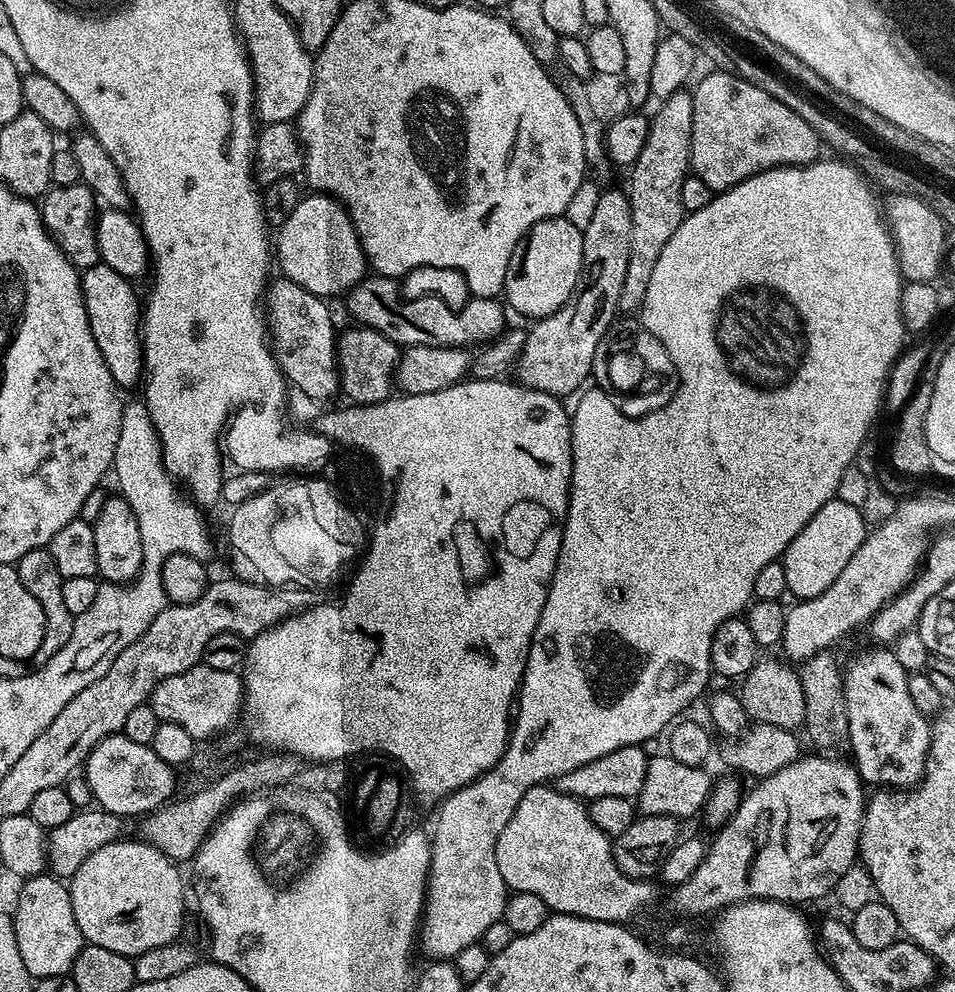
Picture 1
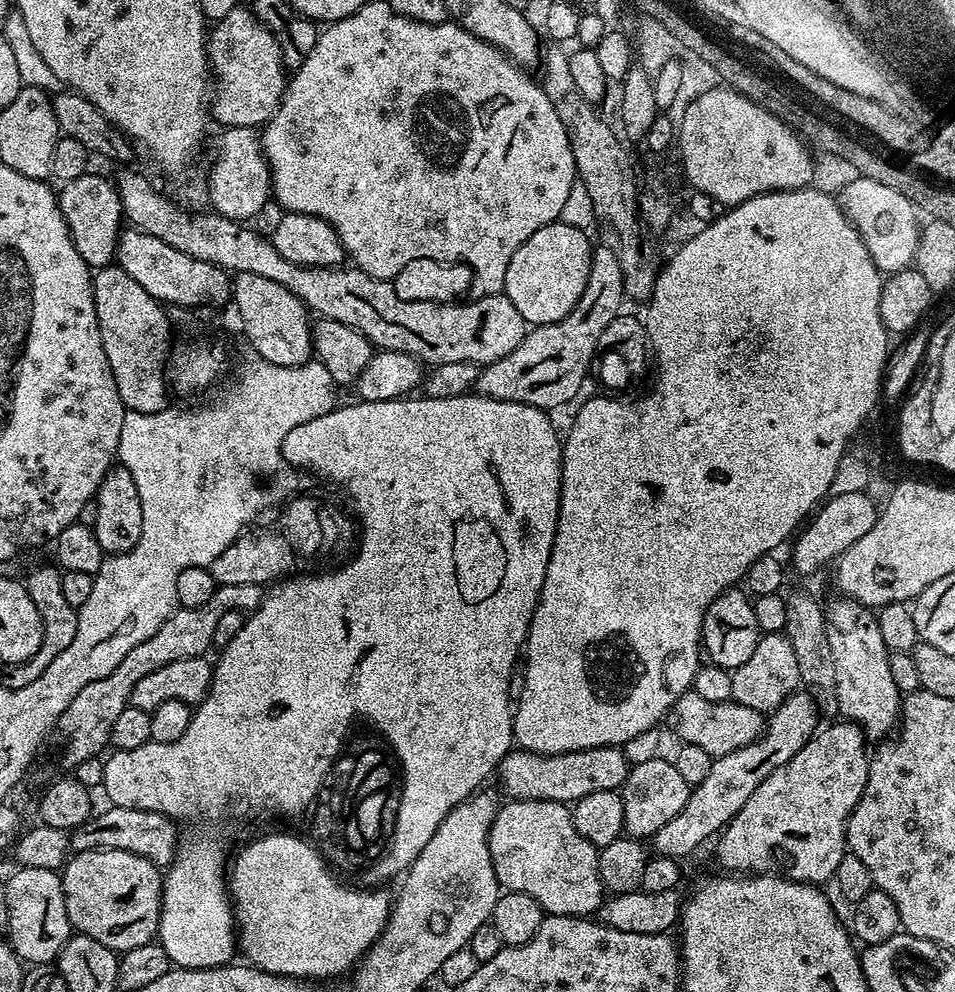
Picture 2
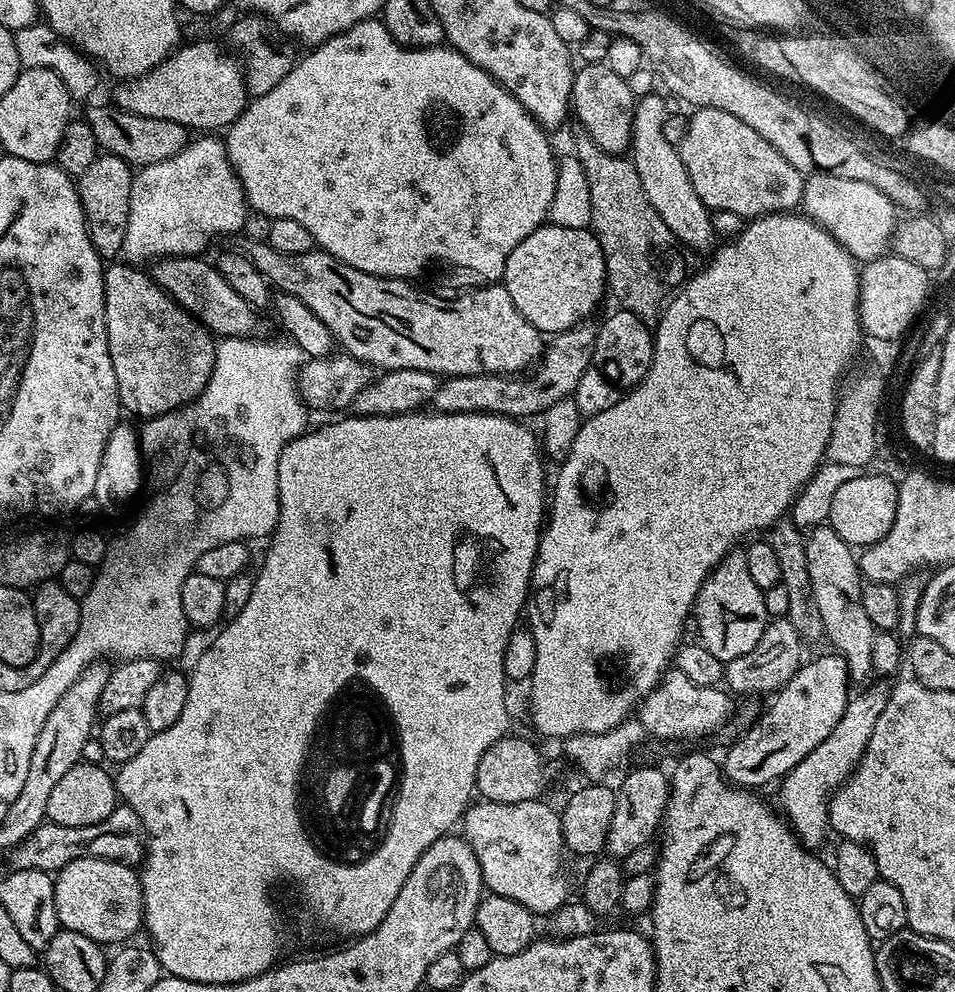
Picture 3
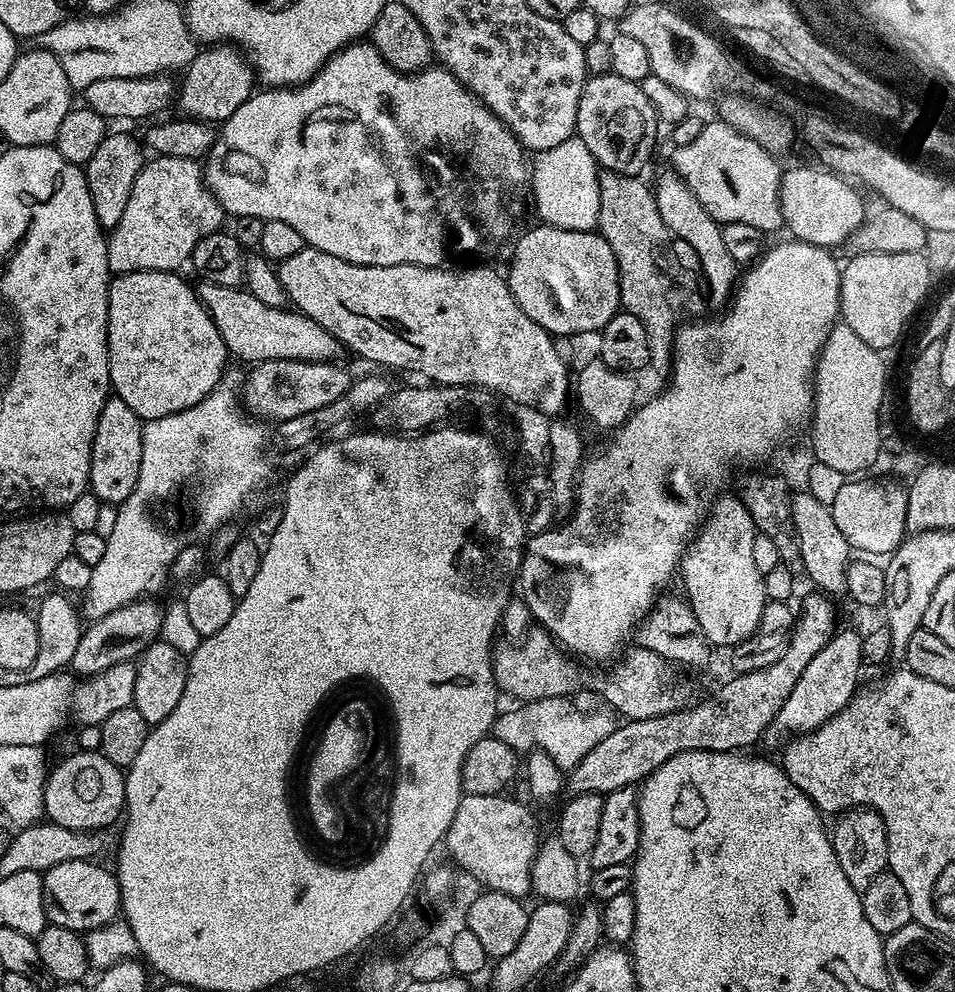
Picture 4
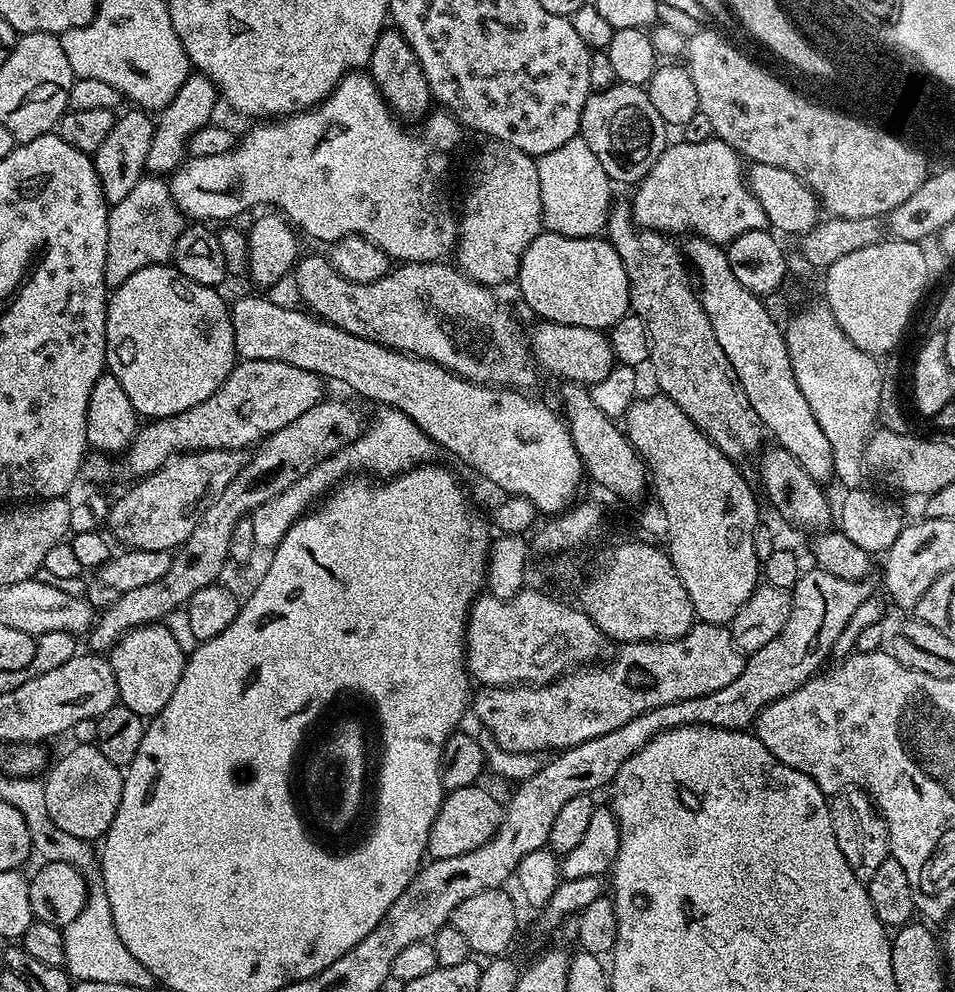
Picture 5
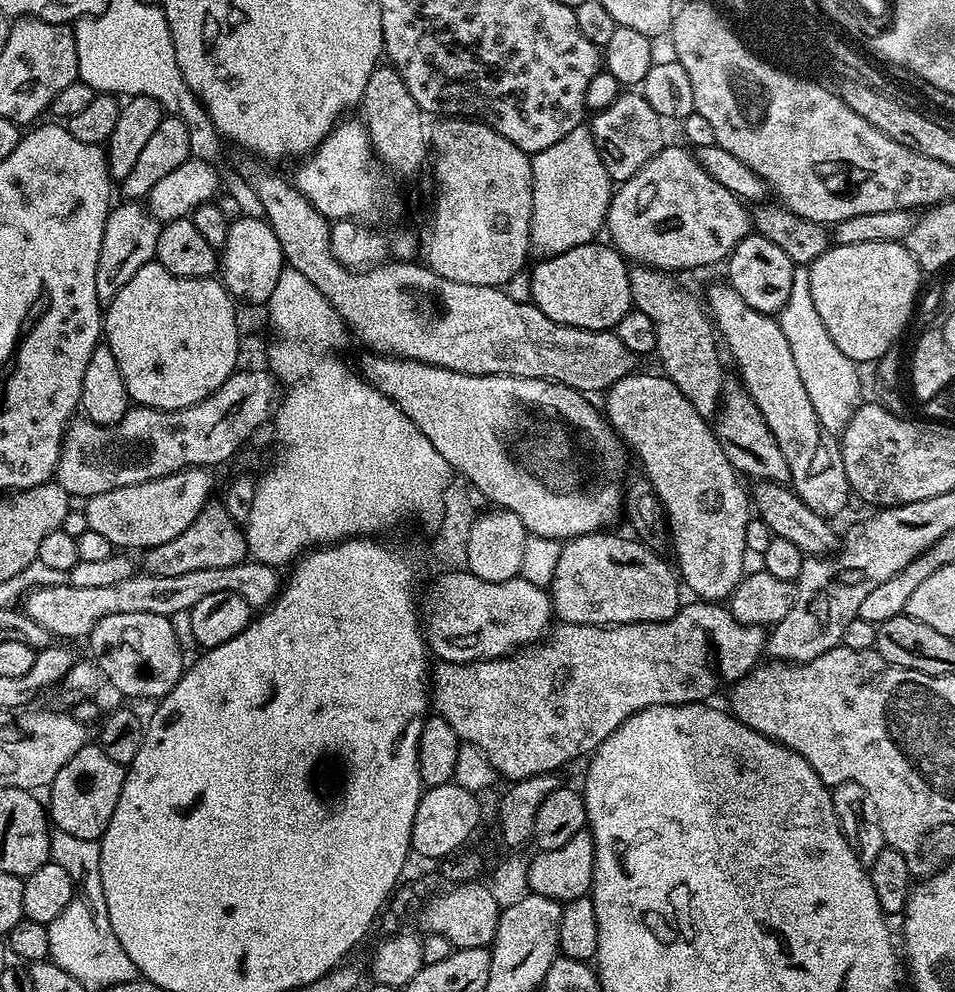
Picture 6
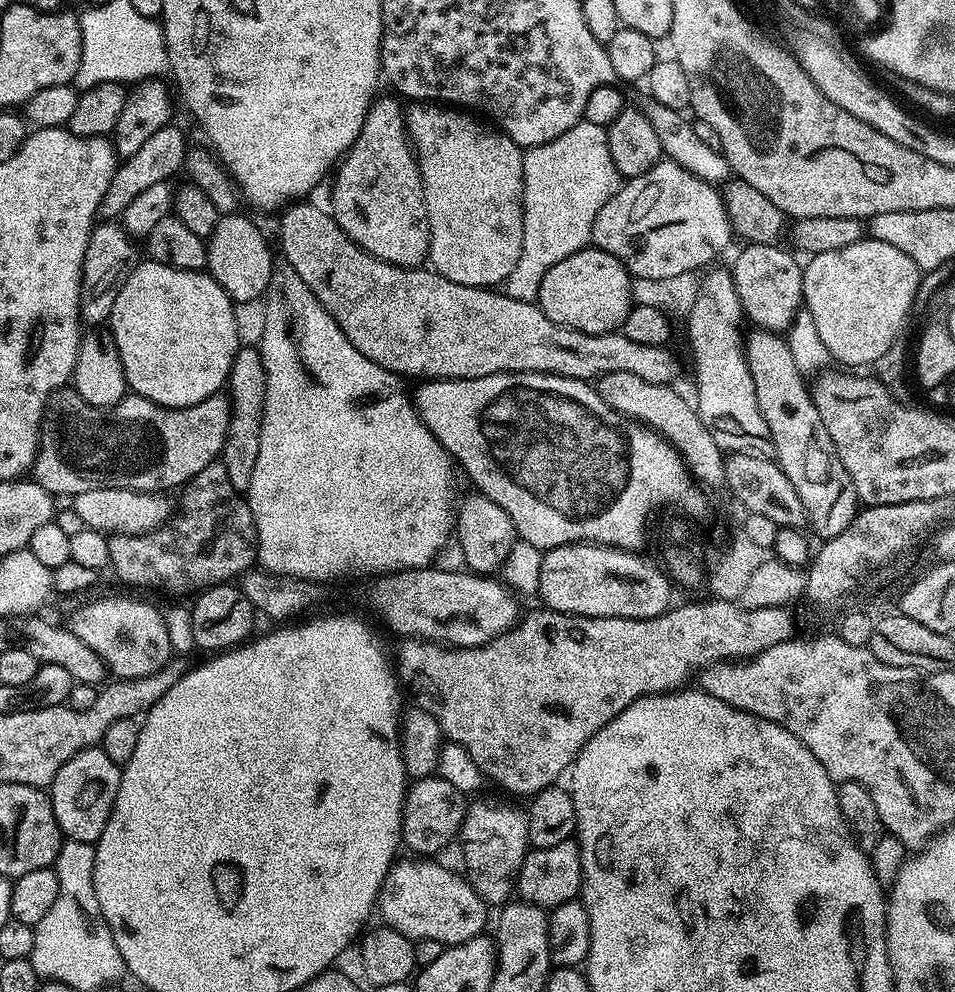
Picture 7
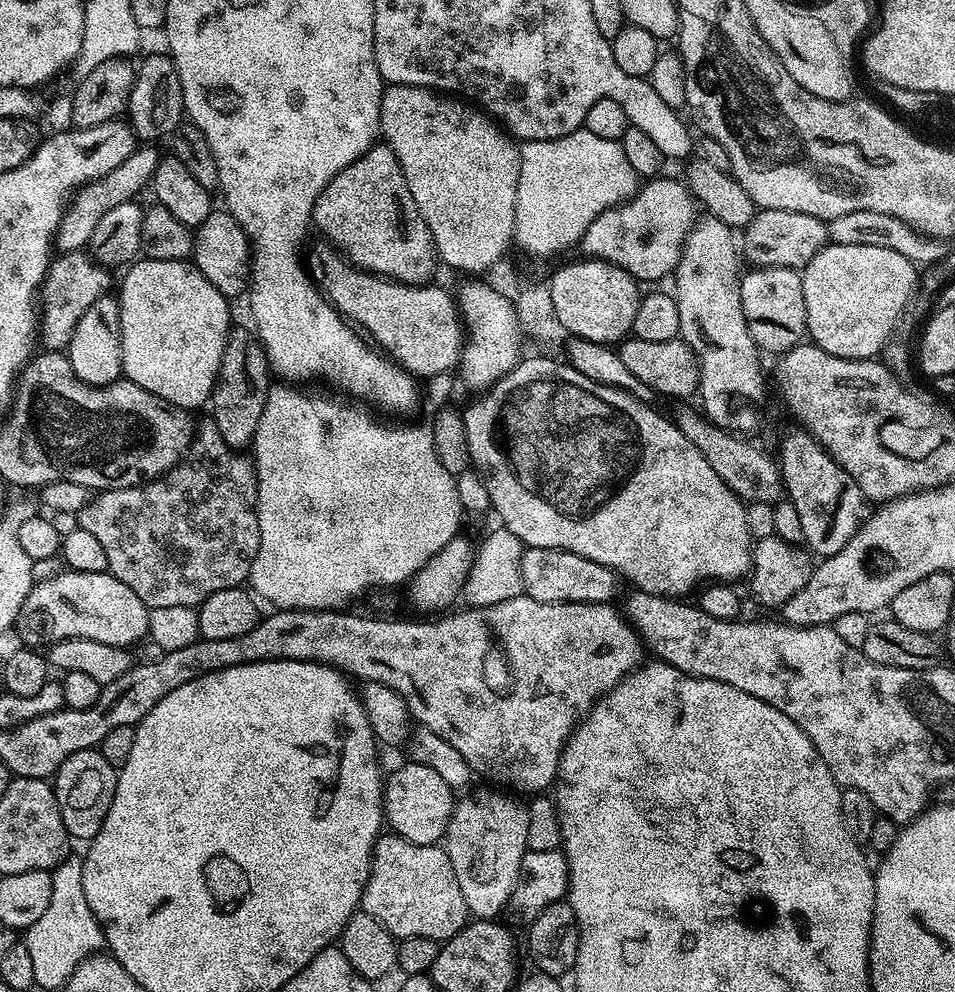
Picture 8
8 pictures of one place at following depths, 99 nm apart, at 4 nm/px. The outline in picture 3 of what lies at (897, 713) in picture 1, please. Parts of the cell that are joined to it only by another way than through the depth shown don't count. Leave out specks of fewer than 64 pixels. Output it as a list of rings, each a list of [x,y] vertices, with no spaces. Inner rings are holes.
[[[821,526],[807,533],[804,549],[806,570],[810,570],[810,586],[814,586],[814,602],[818,605],[827,643],[836,647],[833,649],[846,662],[848,675],[853,681],[871,677],[870,649],[874,647],[878,629],[872,625],[862,606],[862,577],[853,545],[844,541],[833,528]]]

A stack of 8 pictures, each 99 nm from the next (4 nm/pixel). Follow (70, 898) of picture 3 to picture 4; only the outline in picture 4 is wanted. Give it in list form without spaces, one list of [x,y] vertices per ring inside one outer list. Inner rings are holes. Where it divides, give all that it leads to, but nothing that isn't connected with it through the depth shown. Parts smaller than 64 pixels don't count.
[[[91,860],[58,862],[58,866],[54,866],[49,872],[43,873],[44,889],[42,890],[42,898],[44,899],[44,913],[49,924],[87,934],[93,932],[95,928],[105,928],[121,915],[120,883],[116,881],[116,873],[109,869],[107,872],[100,864],[103,863]]]

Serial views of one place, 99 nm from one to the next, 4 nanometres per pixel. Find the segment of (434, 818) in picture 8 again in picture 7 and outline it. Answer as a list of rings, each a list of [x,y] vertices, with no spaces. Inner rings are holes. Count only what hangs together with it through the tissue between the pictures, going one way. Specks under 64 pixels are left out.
[[[439,775],[424,776],[420,780],[412,780],[407,785],[404,794],[404,813],[400,835],[403,847],[409,848],[409,853],[420,858],[432,858],[436,851],[455,837],[460,831],[460,824],[464,820],[466,811],[465,793],[454,790],[450,782],[440,779]]]

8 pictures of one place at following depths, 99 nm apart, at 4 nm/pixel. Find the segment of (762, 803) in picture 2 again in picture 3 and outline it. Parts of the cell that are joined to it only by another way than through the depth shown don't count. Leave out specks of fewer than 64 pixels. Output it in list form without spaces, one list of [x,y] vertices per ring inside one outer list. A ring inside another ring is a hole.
[[[877,677],[872,686],[864,689],[856,696],[849,699],[842,718],[838,718],[838,726],[794,770],[790,770],[779,781],[780,804],[779,811],[785,820],[794,829],[799,841],[809,850],[819,849],[824,835],[829,835],[828,802],[834,789],[841,782],[852,775],[852,771],[858,766],[862,754],[866,750],[866,742],[870,742],[870,734],[874,734],[874,722],[886,710],[886,702],[892,693],[893,681],[889,677]]]

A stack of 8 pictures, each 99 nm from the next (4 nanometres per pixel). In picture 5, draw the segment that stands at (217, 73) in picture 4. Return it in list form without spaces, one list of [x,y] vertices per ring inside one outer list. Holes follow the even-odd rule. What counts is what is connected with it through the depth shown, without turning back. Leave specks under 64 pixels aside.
[[[189,75],[188,80],[178,90],[178,94],[165,108],[159,109],[155,117],[154,138],[150,142],[150,151],[146,154],[146,169],[151,175],[161,178],[176,171],[186,159],[188,139],[199,128],[205,128],[213,119],[212,111],[218,105],[216,85],[209,76]]]

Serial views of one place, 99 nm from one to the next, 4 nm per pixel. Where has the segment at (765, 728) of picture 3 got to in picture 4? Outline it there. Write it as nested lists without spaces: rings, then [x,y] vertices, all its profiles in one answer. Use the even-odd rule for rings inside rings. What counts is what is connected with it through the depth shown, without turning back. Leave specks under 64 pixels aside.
[[[841,627],[832,635],[830,642],[826,642],[826,646],[822,646],[822,650],[818,650],[818,654],[810,658],[806,670],[802,670],[794,690],[790,690],[790,698],[782,702],[782,710],[778,710],[778,714],[772,719],[766,740],[779,745],[793,734],[812,732],[830,718],[834,718],[834,714],[838,714],[851,702],[862,684],[860,668],[862,669],[864,664],[863,641],[863,635],[859,631],[856,633],[852,628]]]

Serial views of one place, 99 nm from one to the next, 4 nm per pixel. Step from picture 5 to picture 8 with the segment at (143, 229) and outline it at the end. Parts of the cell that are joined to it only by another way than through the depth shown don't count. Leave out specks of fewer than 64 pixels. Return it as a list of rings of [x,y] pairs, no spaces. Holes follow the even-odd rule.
[[[61,251],[49,265],[48,275],[44,284],[44,295],[47,296],[46,318],[42,320],[42,342],[50,350],[67,349],[70,338],[74,334],[74,326],[90,306],[103,296],[109,295],[114,288],[112,276],[107,267],[95,255],[87,256],[87,251]]]

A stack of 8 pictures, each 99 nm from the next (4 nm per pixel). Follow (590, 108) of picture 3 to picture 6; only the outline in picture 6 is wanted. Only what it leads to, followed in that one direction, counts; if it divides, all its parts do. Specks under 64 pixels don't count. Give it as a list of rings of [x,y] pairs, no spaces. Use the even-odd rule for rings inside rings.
[[[621,91],[617,100],[606,106],[606,110],[595,113],[591,120],[592,137],[596,139],[600,157],[613,182],[623,182],[638,174],[666,146],[665,121],[639,91]]]

